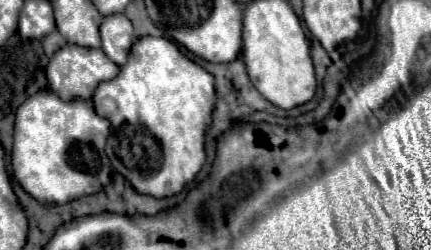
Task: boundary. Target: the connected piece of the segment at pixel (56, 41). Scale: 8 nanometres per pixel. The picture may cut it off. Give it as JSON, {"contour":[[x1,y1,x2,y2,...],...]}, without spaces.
{"contour":[[53,31,53,33,49,33,45,39,43,39,43,49,45,49,45,55,47,57,51,57,57,49,61,49,61,47,65,47,67,45,67,41,65,41,65,37,59,33,59,31]]}

